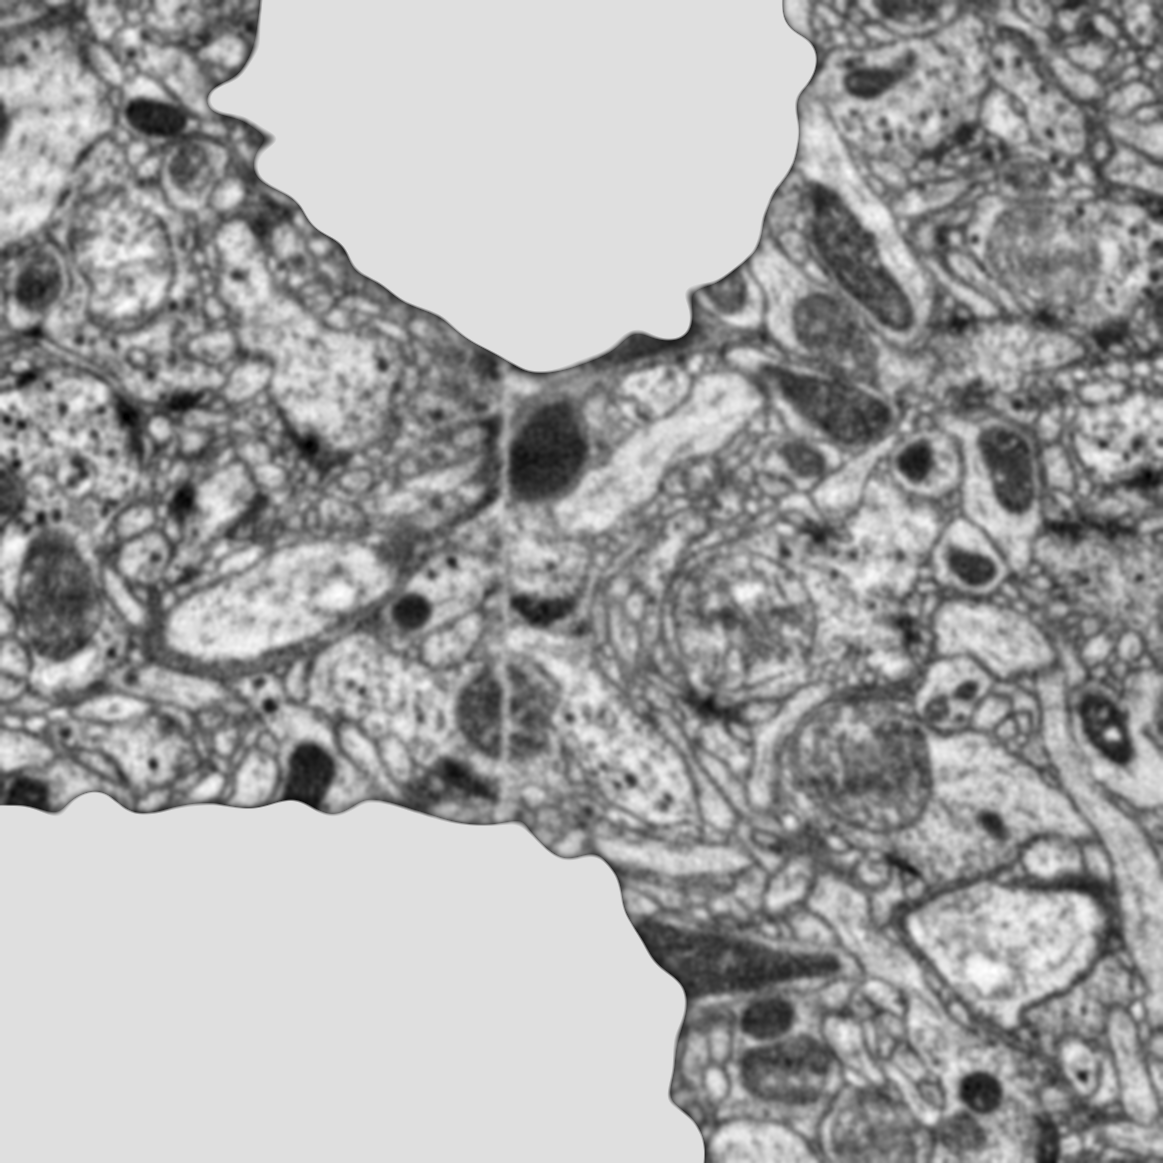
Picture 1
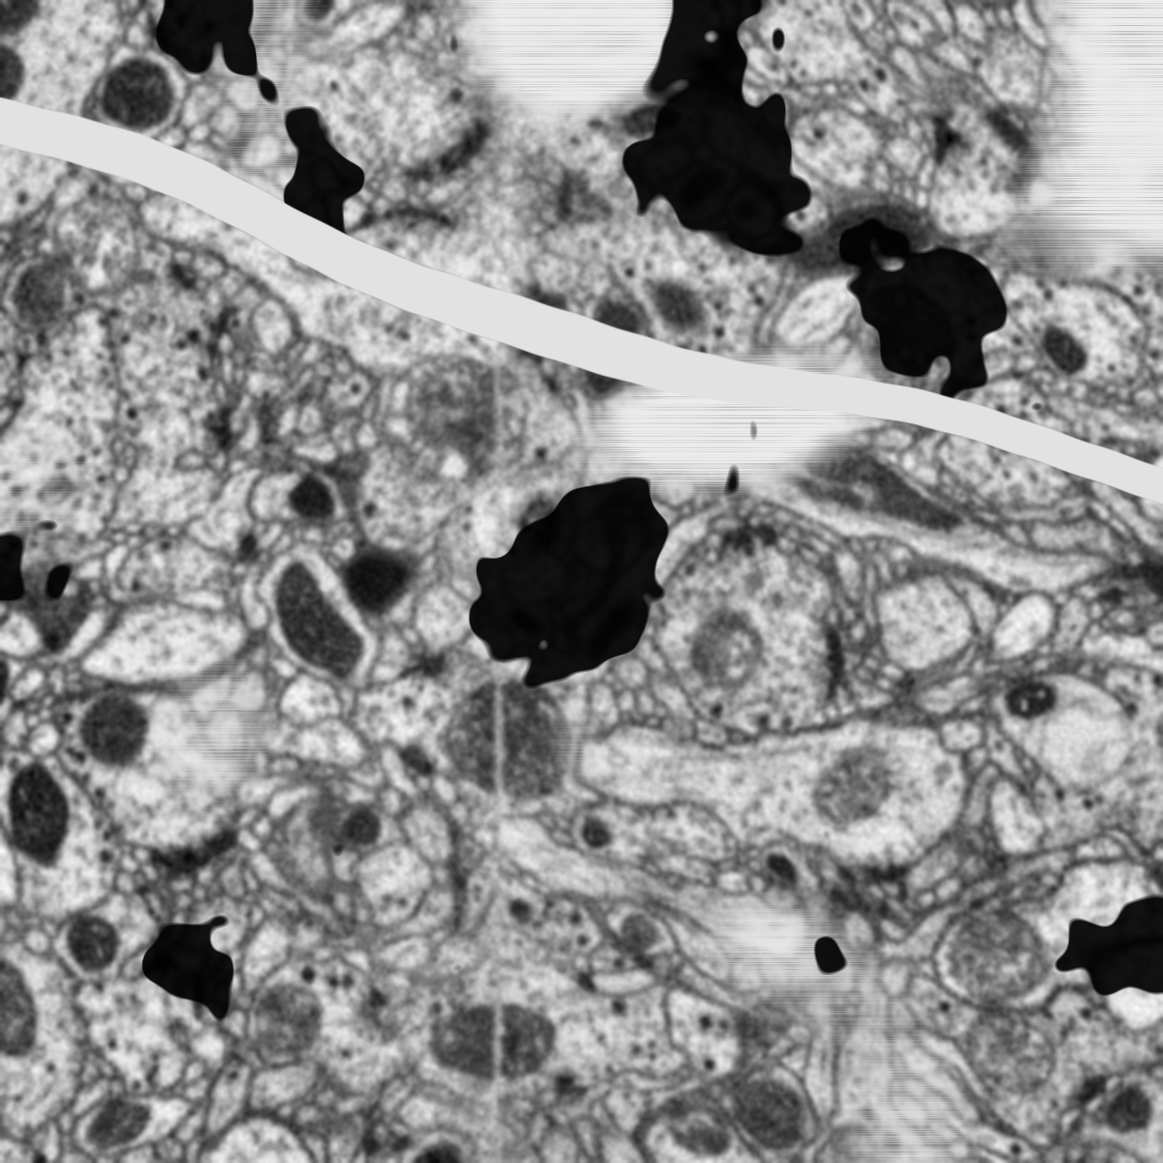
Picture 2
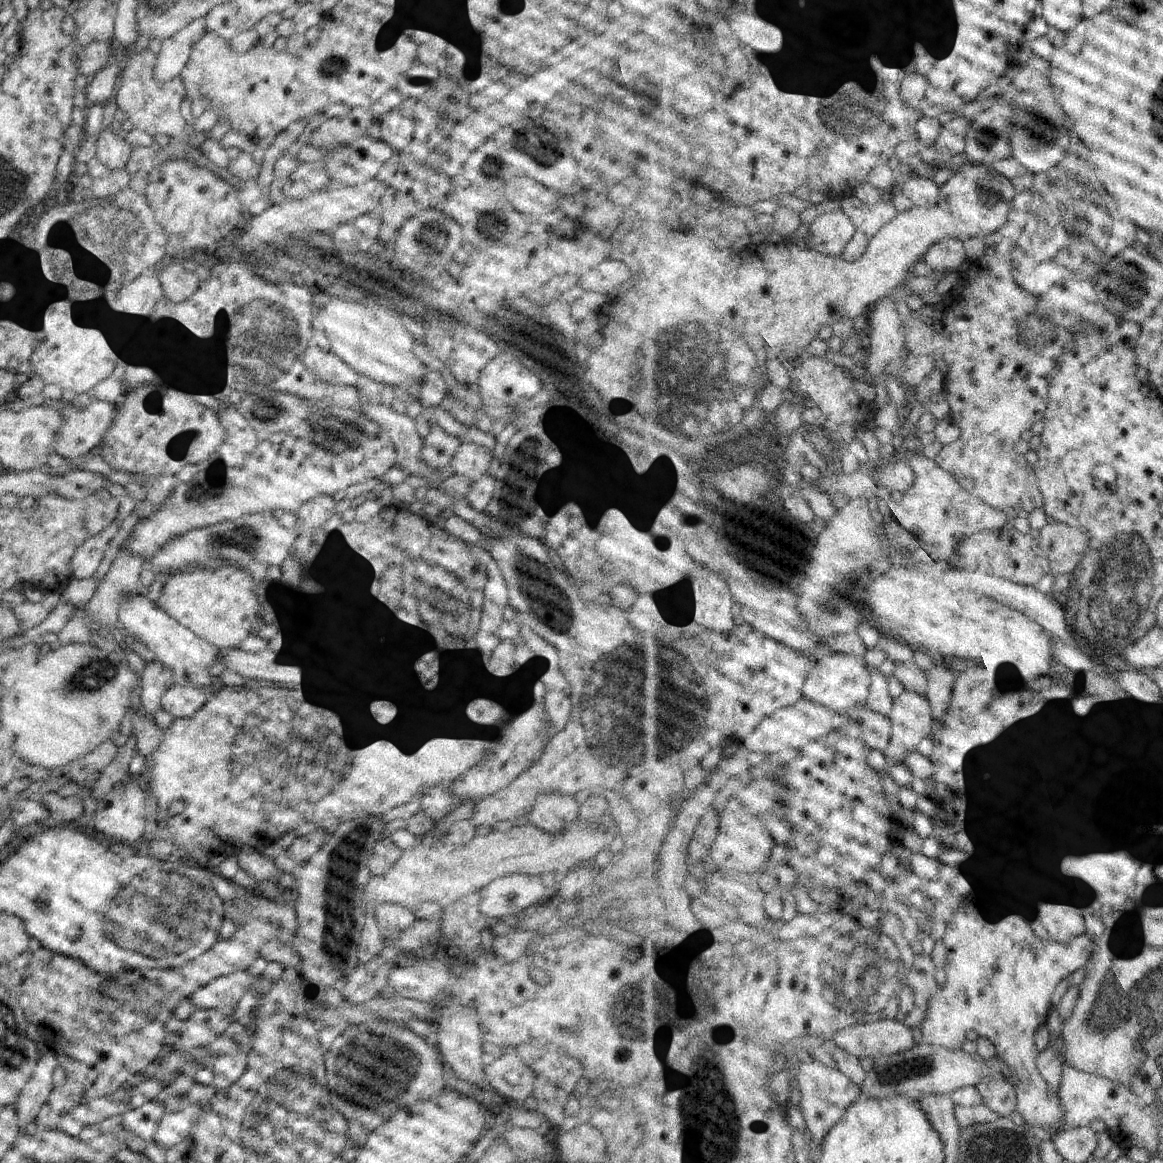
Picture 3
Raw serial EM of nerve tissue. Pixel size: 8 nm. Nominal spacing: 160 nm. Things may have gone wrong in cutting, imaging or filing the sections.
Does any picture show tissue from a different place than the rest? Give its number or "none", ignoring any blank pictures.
none

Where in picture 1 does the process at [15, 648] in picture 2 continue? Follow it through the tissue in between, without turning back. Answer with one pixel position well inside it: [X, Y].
[15, 661]

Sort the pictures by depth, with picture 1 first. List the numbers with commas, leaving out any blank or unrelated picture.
1, 3, 2

